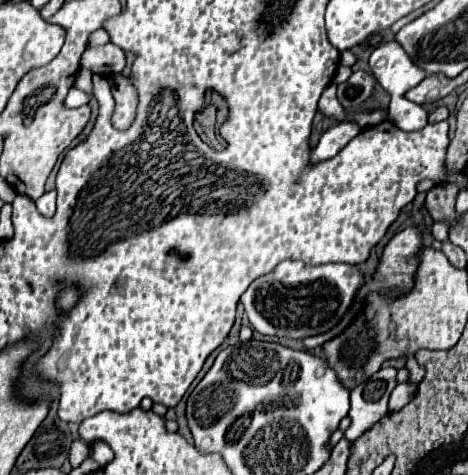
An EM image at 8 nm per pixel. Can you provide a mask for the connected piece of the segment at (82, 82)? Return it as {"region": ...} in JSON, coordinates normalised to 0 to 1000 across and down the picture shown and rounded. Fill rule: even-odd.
{"region":[[[171,145],[171,154],[162,158],[162,166],[158,171],[158,181],[169,183],[173,189],[177,189],[188,202],[197,202],[197,160],[199,156],[184,147],[184,145]]]}

